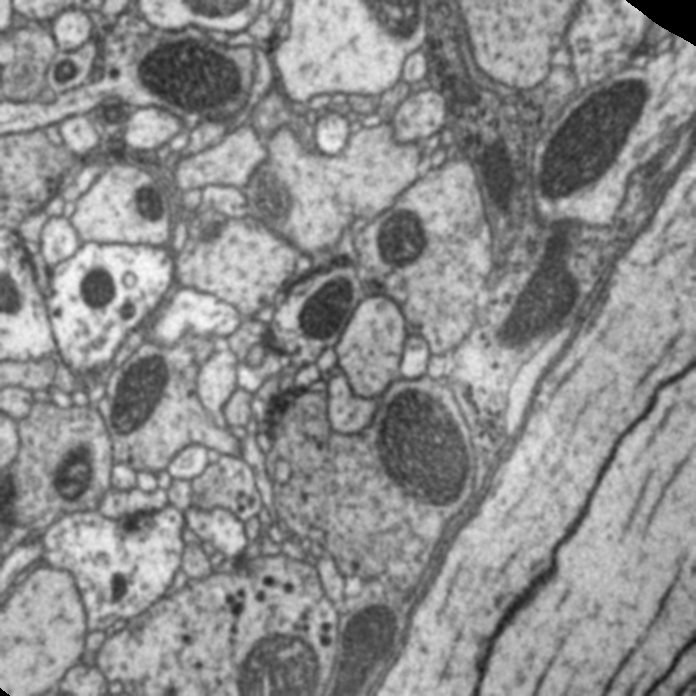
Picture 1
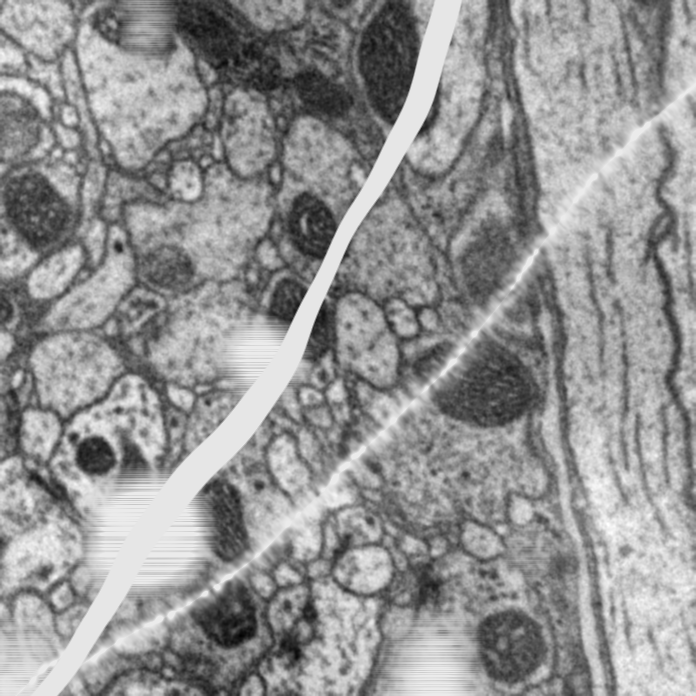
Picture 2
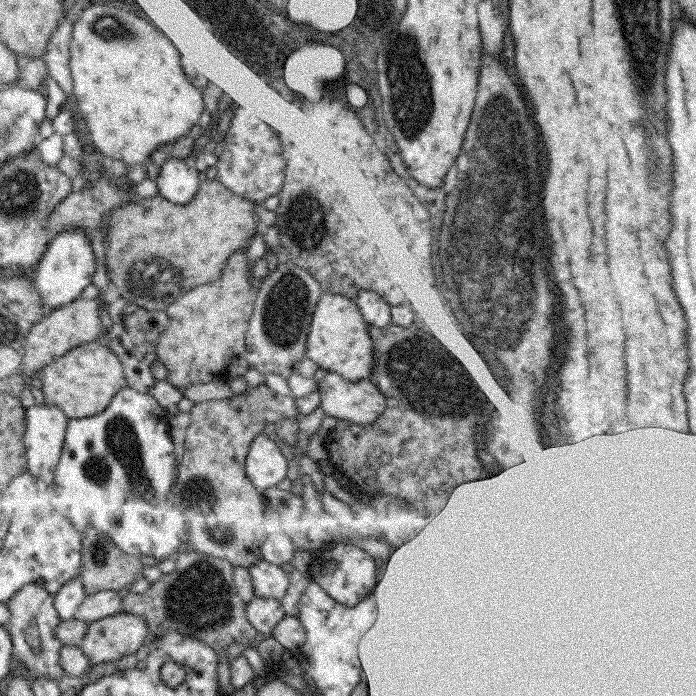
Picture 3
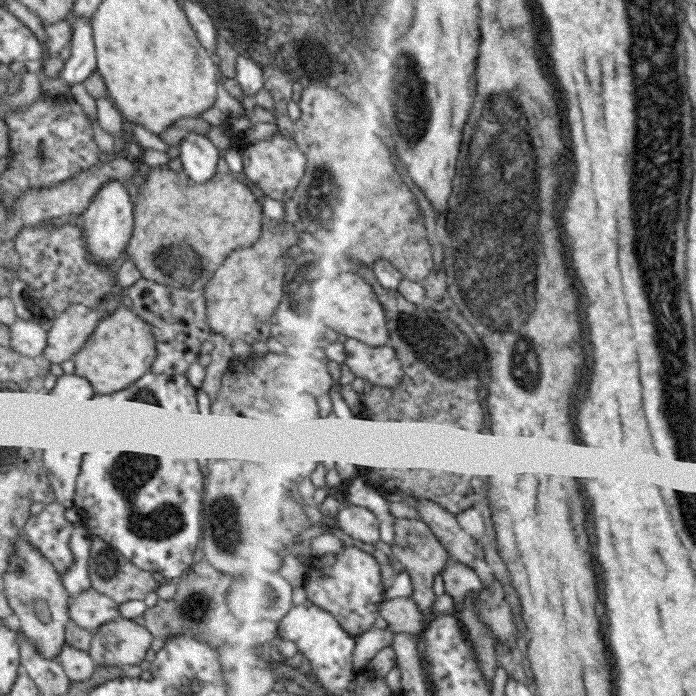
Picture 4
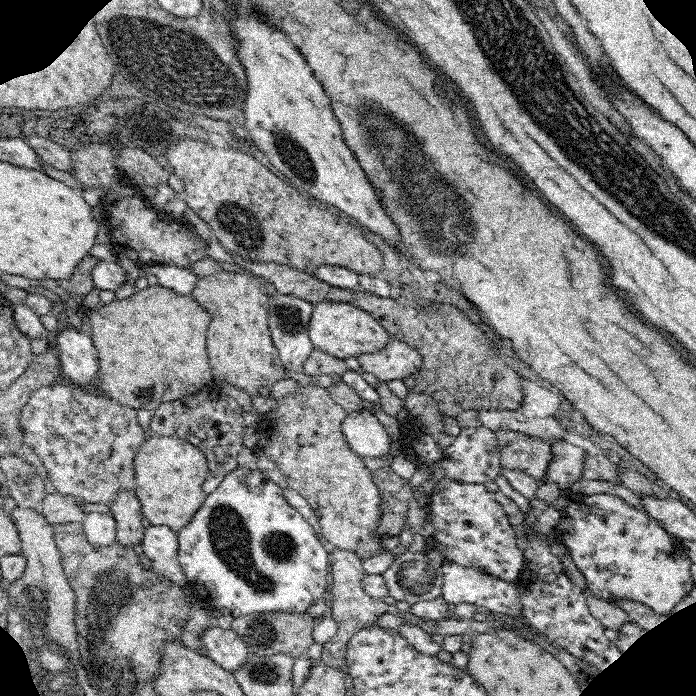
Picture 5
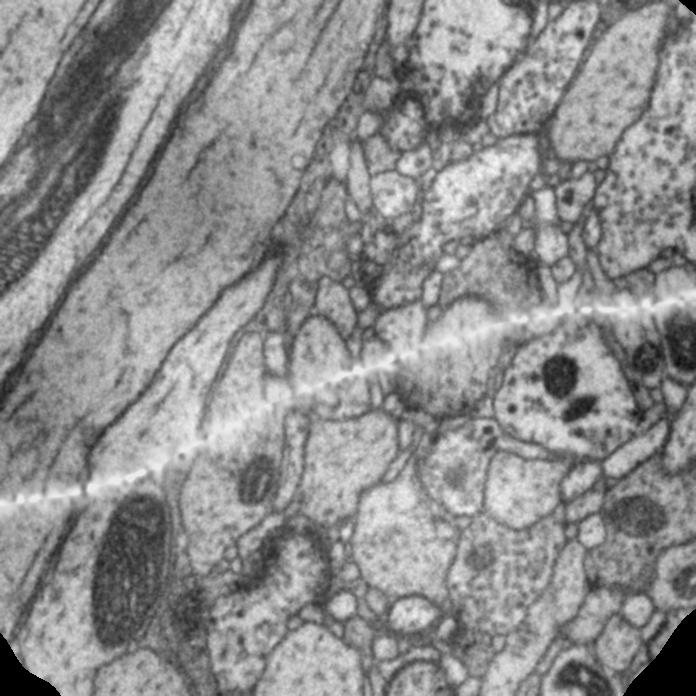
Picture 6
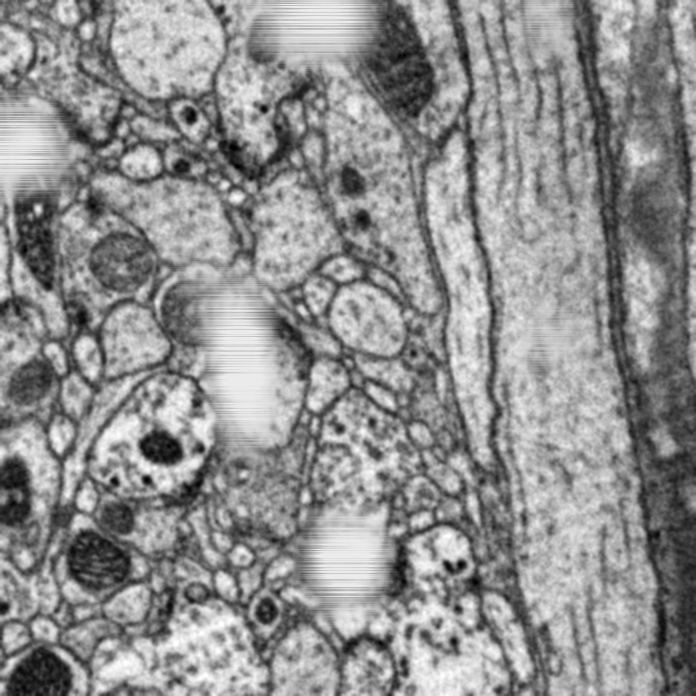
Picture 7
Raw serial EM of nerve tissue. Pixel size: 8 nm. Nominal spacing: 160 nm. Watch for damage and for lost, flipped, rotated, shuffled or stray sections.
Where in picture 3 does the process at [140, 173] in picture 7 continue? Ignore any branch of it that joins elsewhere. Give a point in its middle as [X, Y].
[67, 271]

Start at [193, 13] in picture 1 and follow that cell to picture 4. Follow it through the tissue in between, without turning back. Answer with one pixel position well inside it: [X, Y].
[83, 61]

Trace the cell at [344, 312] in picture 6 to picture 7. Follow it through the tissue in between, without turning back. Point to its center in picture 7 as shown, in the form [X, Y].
[394, 373]

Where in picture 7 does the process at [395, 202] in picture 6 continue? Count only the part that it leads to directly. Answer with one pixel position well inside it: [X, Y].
[420, 493]

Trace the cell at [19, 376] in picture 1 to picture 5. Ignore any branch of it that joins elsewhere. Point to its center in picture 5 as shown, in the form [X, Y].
[267, 633]

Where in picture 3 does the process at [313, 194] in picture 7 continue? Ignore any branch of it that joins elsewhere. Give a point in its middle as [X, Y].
[206, 340]

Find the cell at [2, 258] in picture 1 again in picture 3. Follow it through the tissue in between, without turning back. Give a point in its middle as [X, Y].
[41, 545]

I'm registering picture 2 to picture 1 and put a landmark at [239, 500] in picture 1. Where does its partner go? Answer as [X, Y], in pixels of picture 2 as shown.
[372, 537]

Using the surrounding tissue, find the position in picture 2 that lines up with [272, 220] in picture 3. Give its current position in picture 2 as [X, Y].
[274, 215]

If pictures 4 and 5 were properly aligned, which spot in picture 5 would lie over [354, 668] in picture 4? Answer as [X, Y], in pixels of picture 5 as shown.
[531, 596]

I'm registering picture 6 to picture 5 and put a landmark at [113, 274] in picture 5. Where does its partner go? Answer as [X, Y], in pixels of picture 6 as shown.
[345, 592]

